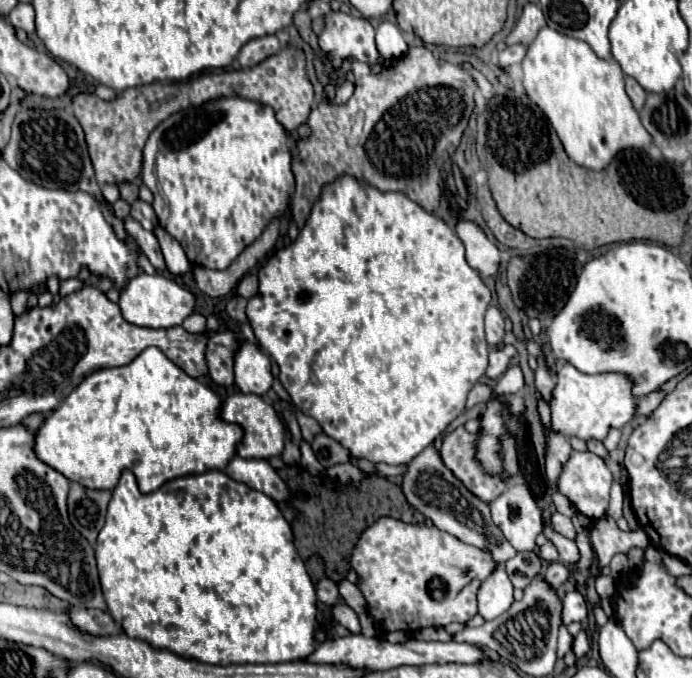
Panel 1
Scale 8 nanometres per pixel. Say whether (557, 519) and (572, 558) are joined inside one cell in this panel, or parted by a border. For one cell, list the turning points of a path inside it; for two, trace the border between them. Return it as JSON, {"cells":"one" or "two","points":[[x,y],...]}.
{"cells":"two","points":[[548,522],[551,526],[551,529],[554,529],[557,533],[560,533],[561,535],[563,535],[563,537],[567,537],[567,539],[574,540]]}

